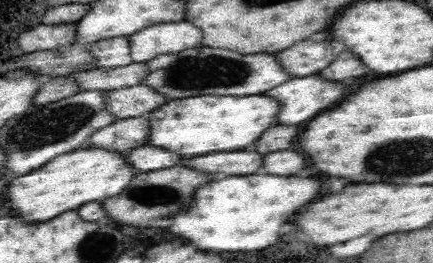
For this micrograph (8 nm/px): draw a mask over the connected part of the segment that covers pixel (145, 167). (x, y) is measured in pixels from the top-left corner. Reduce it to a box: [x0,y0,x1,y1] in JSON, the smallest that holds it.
[127,146,182,172]

